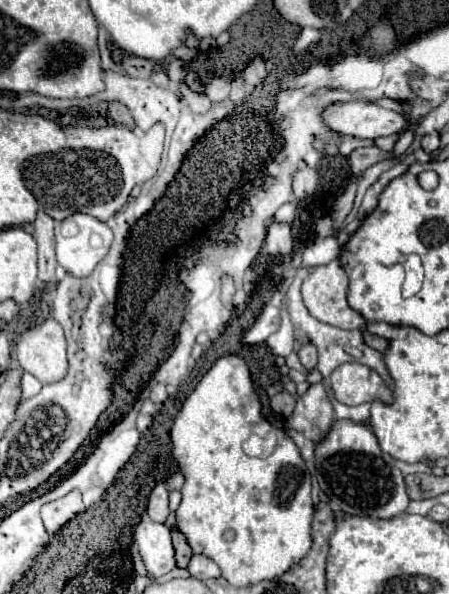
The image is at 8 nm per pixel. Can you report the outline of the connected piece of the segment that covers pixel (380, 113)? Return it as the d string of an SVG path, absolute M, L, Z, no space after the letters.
M333 102L323 108L321 116L331 130L355 138L393 136L405 128L403 114L371 102Z

